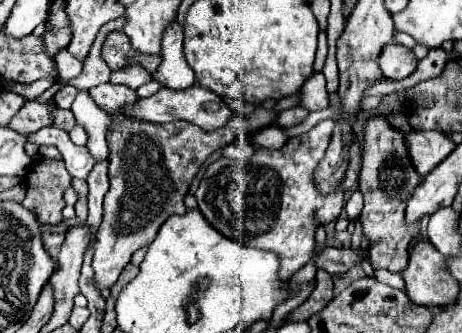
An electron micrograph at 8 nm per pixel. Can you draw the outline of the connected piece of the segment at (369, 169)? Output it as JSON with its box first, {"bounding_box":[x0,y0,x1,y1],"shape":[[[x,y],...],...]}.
{"bounding_box":[360,115,422,273],"shape":[[[374,115],[364,123],[364,155],[360,171],[360,191],[364,195],[364,209],[360,213],[360,225],[368,239],[368,257],[374,269],[388,269],[400,273],[408,263],[408,245],[420,233],[420,221],[406,221],[406,203],[414,189],[422,183],[422,175],[414,169],[406,135],[394,129],[386,115]]]}

